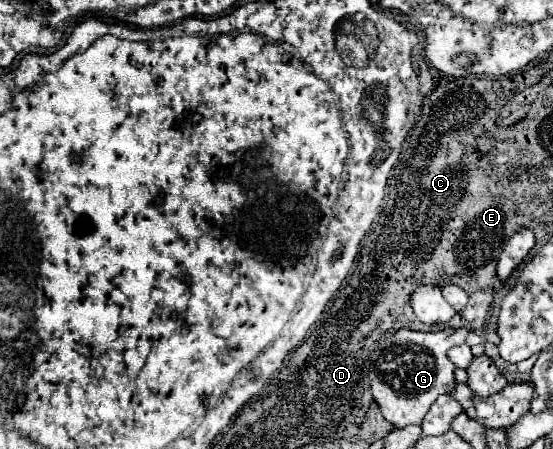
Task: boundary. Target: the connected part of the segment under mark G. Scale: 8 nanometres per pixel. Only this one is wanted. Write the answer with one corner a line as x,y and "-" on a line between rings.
401,328
375,348
369,372
371,392
387,422
395,428
405,428
409,424
419,426
437,396
453,392
457,366
449,360
447,350
467,344
467,336
467,328
447,328
439,332
413,332

